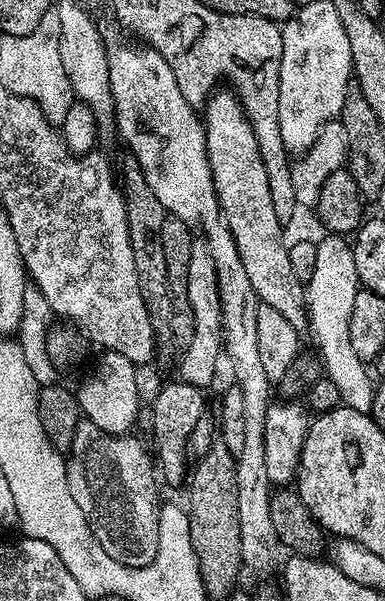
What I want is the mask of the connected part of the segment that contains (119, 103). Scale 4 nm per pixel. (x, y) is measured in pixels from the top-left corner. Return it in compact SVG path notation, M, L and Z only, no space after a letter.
M103 27L102 41L106 44L106 54L108 60L108 82L112 86L112 102L114 103L114 119L113 123L118 124L118 132L122 135L122 140L127 144L129 155L136 158L136 162L140 166L140 170L144 174L144 178L148 182L148 186L152 186L152 194L156 194L156 198L160 198L160 206L166 208L167 213L175 220L182 220L191 226L199 224L202 227L201 235L204 237L206 245L210 247L210 254L214 259L216 274L218 275L218 289L220 290L220 310L222 311L222 343L224 345L225 359L230 359L230 368L234 371L233 383L240 390L240 394L244 394L244 450L236 453L236 514L240 514L240 558L242 559L242 567L248 573L250 572L266 572L274 563L279 563L278 555L284 552L280 538L276 534L276 530L272 526L272 518L270 517L270 493L272 485L268 478L268 469L264 463L264 422L266 421L266 411L270 407L272 400L272 382L268 378L268 374L264 374L264 366L260 363L260 350L256 347L256 310L260 303L256 290L252 290L252 282L248 282L248 274L244 270L244 262L240 262L240 250L236 250L236 242L232 238L232 234L226 229L225 223L220 215L218 207L218 195L214 189L212 182L212 170L208 166L208 154L206 153L206 130L203 121L200 119L199 113L184 98L184 94L180 94L180 86L176 82L176 74L172 74L172 66L168 66L168 62L158 53L155 48L147 48L141 42L135 42L121 27L114 28Z

